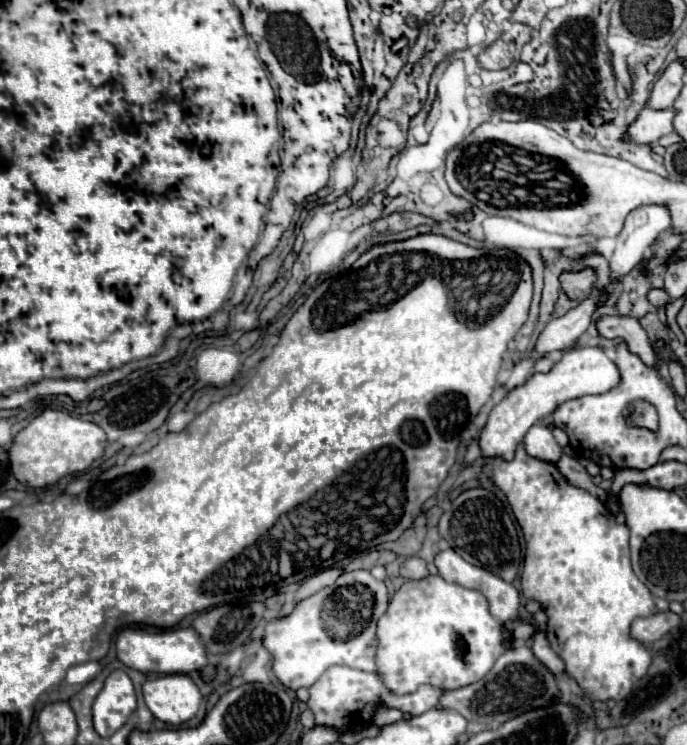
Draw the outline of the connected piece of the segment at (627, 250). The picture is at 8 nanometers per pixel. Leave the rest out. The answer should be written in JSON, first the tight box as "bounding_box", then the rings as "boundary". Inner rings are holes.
{"bounding_box":[610,205,670,279],"boundary":[[[648,205],[638,207],[626,219],[622,233],[616,239],[616,251],[610,259],[612,279],[620,279],[644,257],[644,251],[658,237],[658,233],[670,227],[670,215],[666,207]],[[644,213],[644,215],[642,215]]]}

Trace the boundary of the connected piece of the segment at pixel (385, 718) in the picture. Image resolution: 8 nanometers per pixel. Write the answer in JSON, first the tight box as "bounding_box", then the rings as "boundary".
{"bounding_box":[372,705,402,727],"boundary":[[[378,705],[378,707],[374,709],[372,723],[374,723],[374,725],[378,725],[378,727],[382,727],[382,725],[388,725],[388,723],[396,723],[400,717],[402,717],[402,713],[400,713],[398,709]]]}

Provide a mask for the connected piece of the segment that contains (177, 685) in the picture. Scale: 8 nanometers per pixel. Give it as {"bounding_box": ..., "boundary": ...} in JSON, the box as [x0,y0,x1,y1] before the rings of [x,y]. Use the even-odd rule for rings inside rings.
{"bounding_box":[144,675,202,725],"boundary":[[[188,675],[152,677],[144,683],[146,705],[152,715],[168,725],[182,725],[190,721],[200,707],[202,695]]]}

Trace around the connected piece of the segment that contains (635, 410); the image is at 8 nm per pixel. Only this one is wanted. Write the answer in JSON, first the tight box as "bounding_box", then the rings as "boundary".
{"bounding_box":[628,401,658,431],"boundary":[[[636,401],[630,409],[628,409],[628,419],[630,423],[636,423],[638,427],[648,427],[652,431],[656,431],[658,427],[658,415],[656,415],[656,409],[648,403],[640,403]]]}

